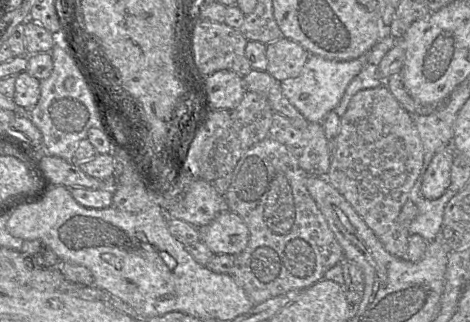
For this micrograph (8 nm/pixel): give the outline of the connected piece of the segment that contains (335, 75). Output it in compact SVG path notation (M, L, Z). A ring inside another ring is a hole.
M368 53L344 61L310 54L298 77L280 82L282 92L308 122L322 122L326 114L336 108L348 84L361 71L367 59Z

